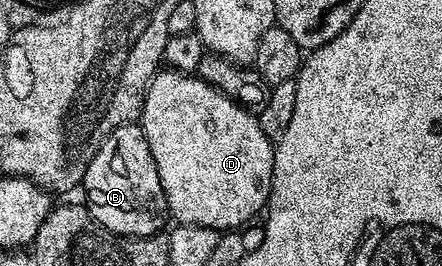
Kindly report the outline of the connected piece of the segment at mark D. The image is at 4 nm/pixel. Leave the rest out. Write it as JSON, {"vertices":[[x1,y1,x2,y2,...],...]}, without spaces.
{"vertices":[[162,68,149,81,139,125,151,148,151,156,155,156,159,184,163,184,165,204,174,223,233,232,244,222,251,221,260,210,262,213,266,209,273,187,274,143,257,123,256,113,246,110,193,74]]}

